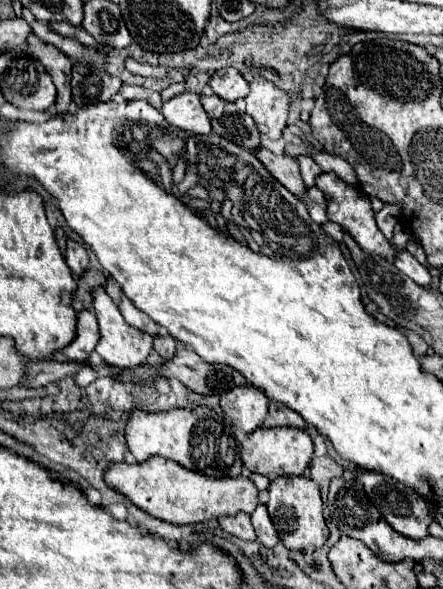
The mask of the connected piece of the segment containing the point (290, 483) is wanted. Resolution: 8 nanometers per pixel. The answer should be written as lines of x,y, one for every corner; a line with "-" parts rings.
286,476
272,480
268,486
268,502
266,502
270,520
290,550
306,550
306,548
318,548
328,540
328,528
322,514
322,500
320,500
320,488
314,484
314,480
304,476

